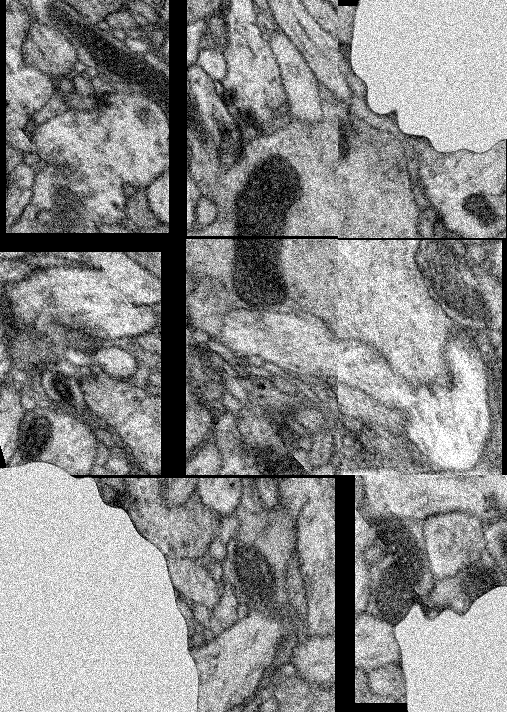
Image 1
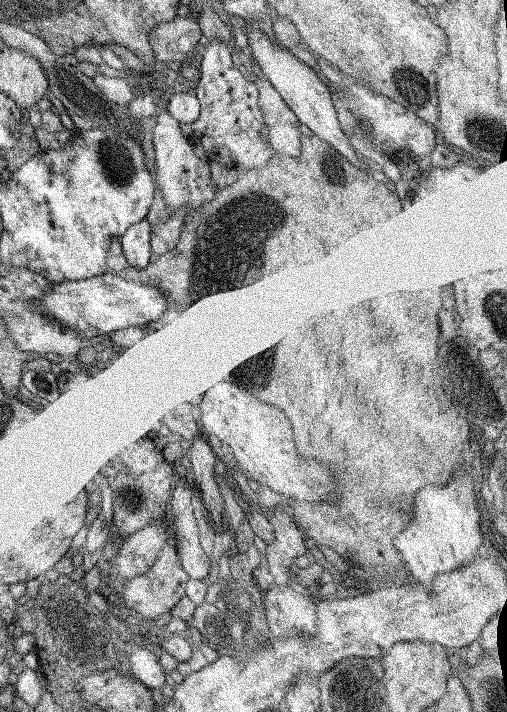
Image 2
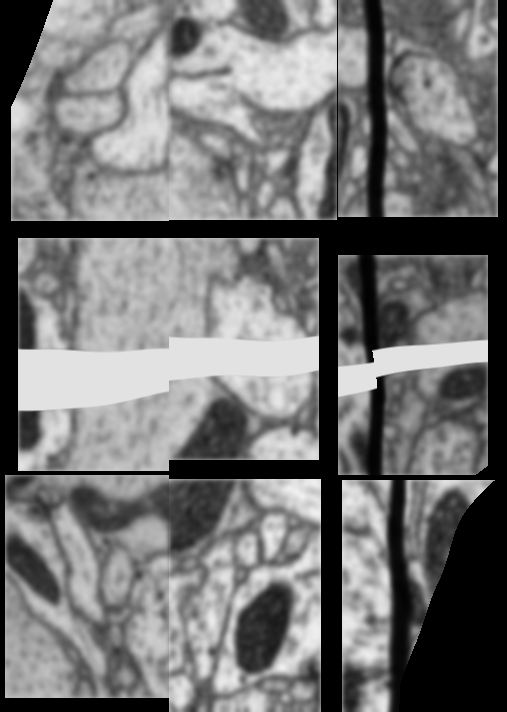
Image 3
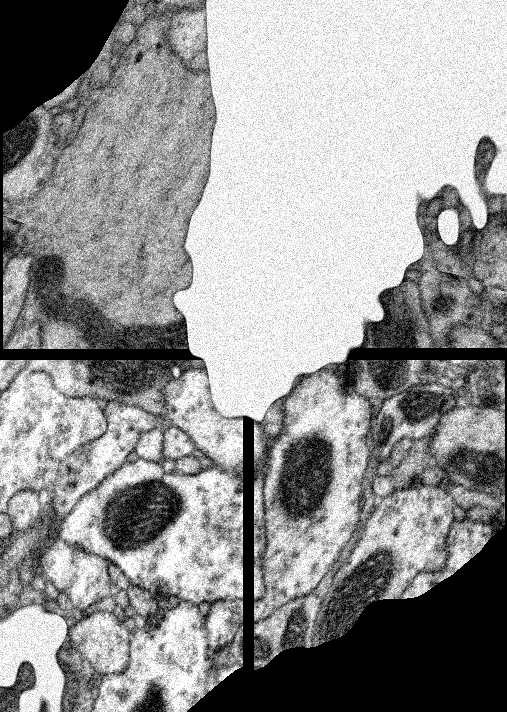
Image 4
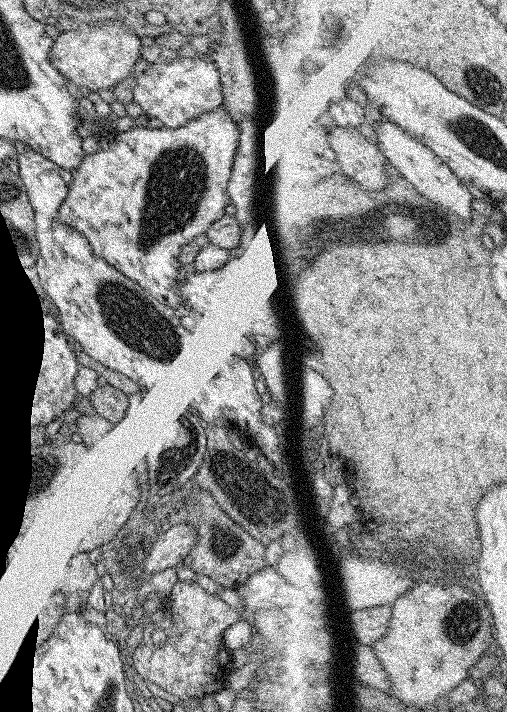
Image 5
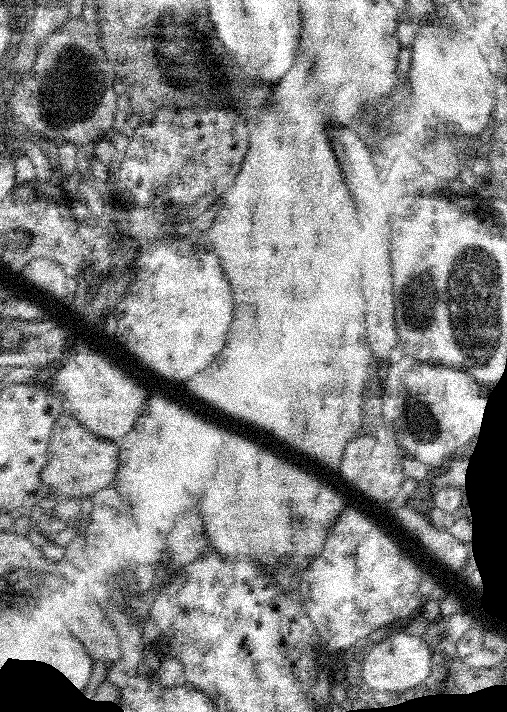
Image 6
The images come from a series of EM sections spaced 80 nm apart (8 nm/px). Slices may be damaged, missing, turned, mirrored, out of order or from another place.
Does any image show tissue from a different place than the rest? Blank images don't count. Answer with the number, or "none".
6

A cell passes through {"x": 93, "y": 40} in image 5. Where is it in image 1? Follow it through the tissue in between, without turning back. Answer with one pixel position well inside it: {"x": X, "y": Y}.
{"x": 46, "y": 49}

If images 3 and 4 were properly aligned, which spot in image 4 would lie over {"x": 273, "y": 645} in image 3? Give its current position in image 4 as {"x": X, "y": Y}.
{"x": 134, "y": 537}

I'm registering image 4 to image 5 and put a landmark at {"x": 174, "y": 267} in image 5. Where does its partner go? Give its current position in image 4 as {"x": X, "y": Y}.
{"x": 208, "y": 469}

